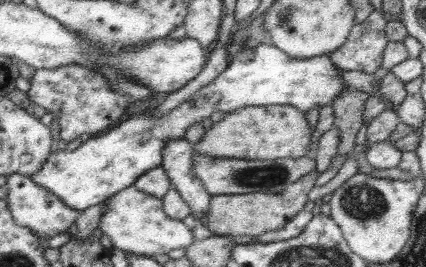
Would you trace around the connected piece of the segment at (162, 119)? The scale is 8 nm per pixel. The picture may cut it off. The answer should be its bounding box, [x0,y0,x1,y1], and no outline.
[30,42,347,214]

